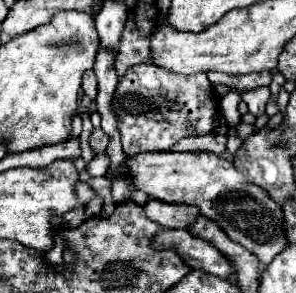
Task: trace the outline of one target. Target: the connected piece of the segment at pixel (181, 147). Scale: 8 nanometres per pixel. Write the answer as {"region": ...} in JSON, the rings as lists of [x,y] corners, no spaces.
{"region":[[[206,134],[204,136],[189,136],[181,139],[170,151],[210,151],[221,154],[226,151],[227,137],[220,134]]]}

